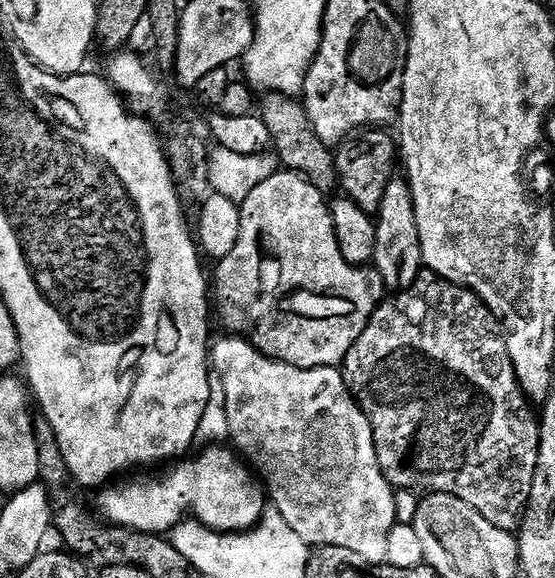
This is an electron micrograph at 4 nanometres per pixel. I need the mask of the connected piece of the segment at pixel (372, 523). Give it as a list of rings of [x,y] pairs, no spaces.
[[[225,336],[213,343],[212,346],[212,370],[222,381],[222,394],[226,397],[226,426],[230,429],[230,438],[233,449],[253,469],[257,477],[264,483],[268,491],[268,498],[272,505],[279,510],[280,516],[288,522],[293,532],[298,537],[314,548],[333,548],[335,551],[351,550],[354,554],[359,554],[362,558],[367,558],[370,562],[387,561],[386,549],[389,548],[390,530],[399,521],[398,506],[394,503],[396,490],[390,485],[389,481],[381,472],[380,464],[377,462],[376,448],[374,447],[373,428],[370,426],[366,414],[350,394],[349,388],[343,378],[343,371],[337,366],[316,367],[311,370],[301,370],[293,367],[292,364],[277,362],[276,359],[270,359],[262,355],[260,351],[250,344],[247,339],[237,336]]]

